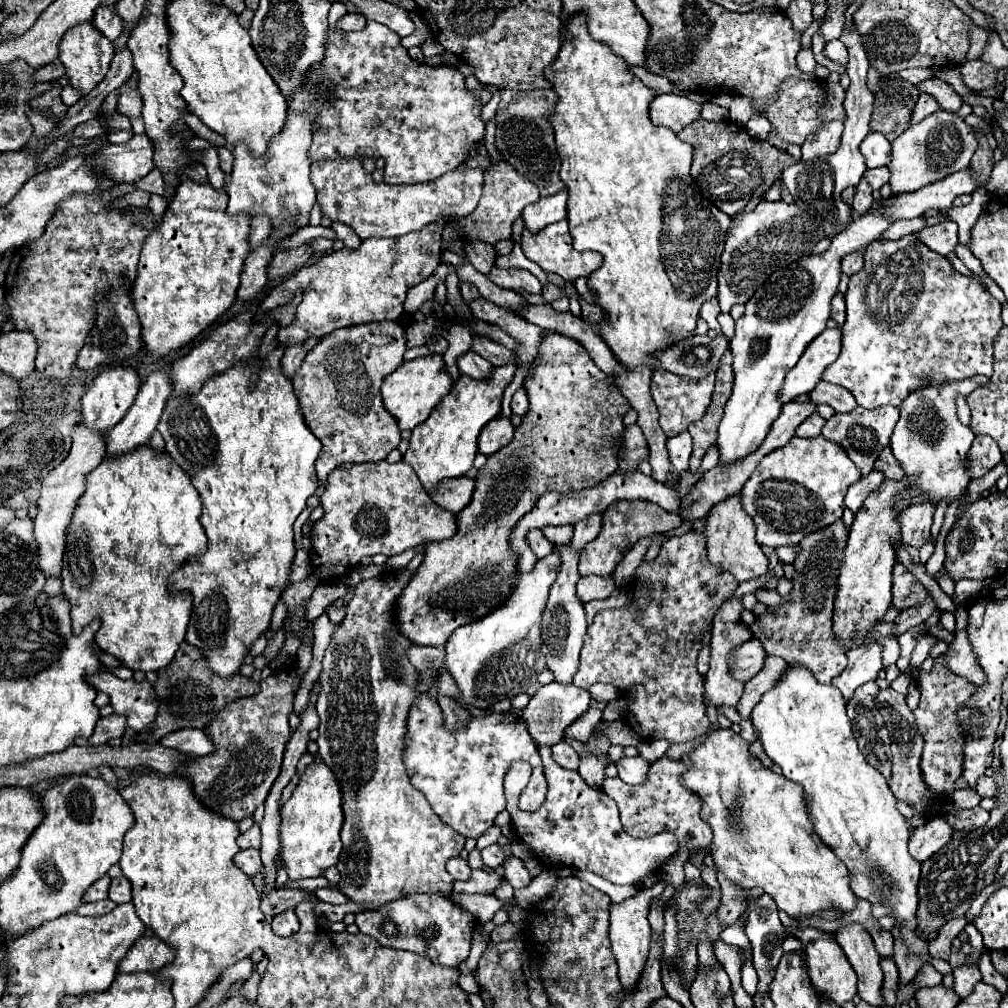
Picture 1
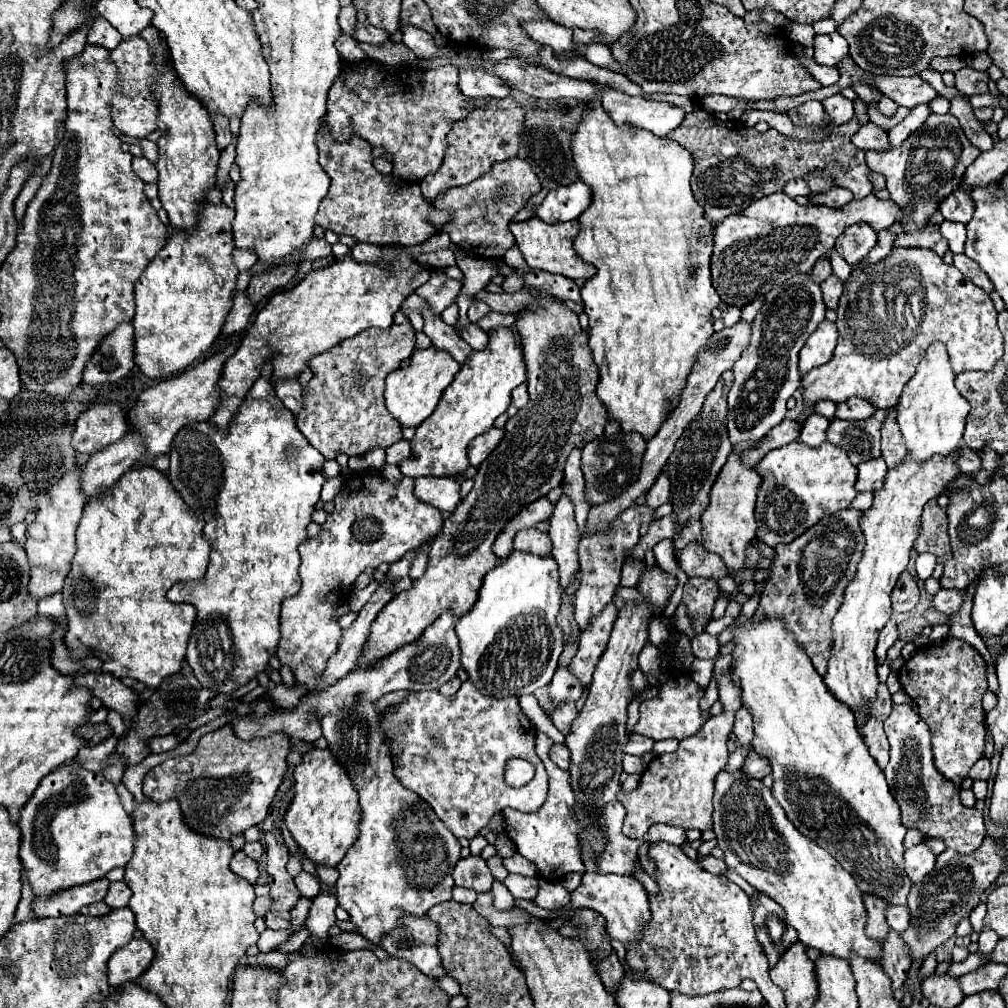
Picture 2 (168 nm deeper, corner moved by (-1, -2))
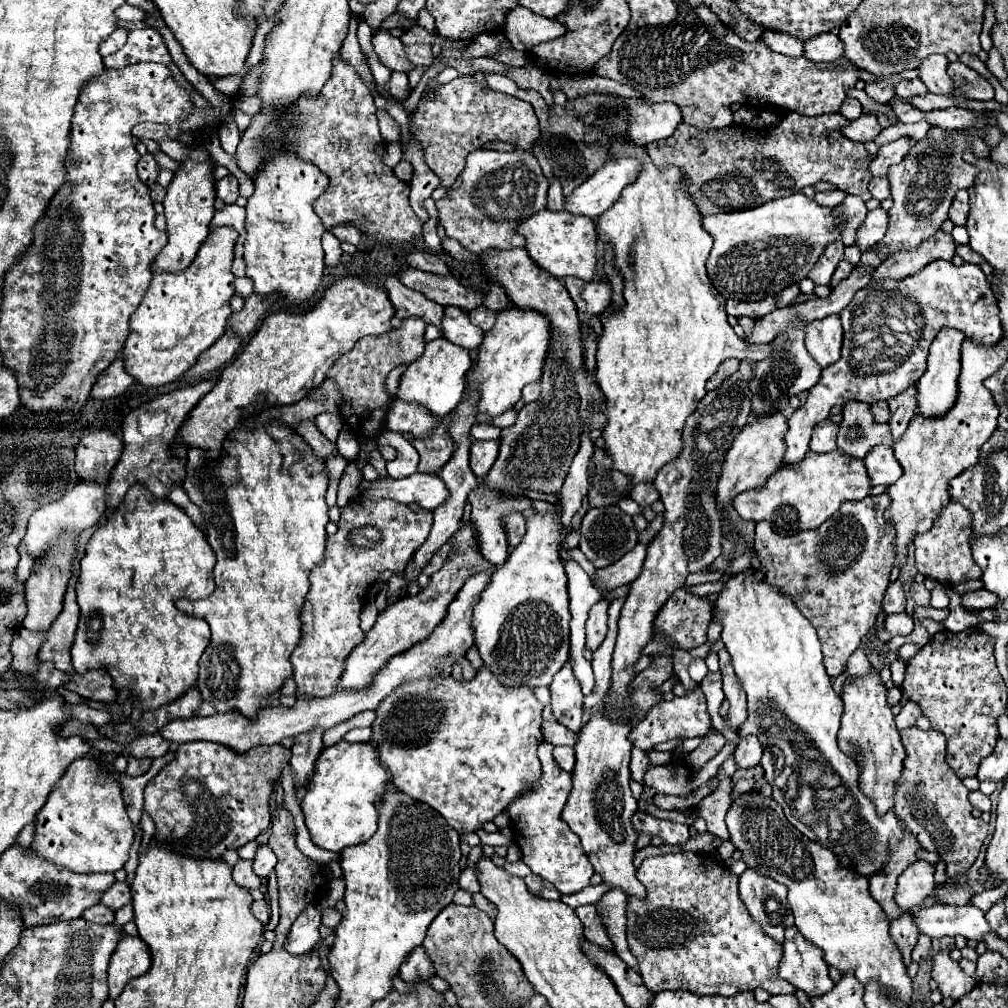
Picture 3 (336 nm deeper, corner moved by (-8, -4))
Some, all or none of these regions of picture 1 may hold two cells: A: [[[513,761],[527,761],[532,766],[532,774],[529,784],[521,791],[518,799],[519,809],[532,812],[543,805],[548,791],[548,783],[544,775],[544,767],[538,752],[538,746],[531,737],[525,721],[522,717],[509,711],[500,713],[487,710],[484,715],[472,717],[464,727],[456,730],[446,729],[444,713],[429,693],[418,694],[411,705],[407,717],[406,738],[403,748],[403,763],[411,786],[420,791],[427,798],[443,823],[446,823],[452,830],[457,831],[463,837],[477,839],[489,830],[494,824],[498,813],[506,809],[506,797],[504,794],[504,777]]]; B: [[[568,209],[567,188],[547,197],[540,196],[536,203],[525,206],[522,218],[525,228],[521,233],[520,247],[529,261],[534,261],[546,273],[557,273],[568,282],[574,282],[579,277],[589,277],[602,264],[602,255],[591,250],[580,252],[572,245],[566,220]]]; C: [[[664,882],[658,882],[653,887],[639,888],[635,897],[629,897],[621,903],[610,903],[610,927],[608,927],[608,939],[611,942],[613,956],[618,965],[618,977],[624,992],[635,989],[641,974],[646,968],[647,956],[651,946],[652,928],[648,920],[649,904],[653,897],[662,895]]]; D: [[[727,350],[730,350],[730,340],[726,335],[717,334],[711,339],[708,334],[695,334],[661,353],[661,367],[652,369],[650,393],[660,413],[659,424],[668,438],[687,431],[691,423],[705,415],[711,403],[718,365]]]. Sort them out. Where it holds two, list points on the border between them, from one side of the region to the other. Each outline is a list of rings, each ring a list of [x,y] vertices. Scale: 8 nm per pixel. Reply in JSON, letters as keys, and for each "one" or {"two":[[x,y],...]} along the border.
{"A":"one","B":{"two":[[565,219],[547,224],[536,231],[531,231],[525,227]]},"C":"one","D":{"two":[[661,367],[670,372],[690,377],[695,381],[712,371],[715,372]]}}

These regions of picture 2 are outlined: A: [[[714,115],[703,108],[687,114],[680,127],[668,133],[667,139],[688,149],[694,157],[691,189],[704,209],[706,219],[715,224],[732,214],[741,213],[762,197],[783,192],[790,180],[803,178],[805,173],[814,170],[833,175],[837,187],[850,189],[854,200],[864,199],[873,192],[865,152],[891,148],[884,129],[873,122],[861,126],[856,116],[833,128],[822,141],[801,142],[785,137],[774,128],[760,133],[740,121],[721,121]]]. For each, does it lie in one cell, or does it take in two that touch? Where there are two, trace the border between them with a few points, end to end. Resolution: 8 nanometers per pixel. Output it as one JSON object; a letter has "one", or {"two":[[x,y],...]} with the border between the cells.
{"A":{"two":[[861,126],[851,137],[851,141],[864,152]]}}

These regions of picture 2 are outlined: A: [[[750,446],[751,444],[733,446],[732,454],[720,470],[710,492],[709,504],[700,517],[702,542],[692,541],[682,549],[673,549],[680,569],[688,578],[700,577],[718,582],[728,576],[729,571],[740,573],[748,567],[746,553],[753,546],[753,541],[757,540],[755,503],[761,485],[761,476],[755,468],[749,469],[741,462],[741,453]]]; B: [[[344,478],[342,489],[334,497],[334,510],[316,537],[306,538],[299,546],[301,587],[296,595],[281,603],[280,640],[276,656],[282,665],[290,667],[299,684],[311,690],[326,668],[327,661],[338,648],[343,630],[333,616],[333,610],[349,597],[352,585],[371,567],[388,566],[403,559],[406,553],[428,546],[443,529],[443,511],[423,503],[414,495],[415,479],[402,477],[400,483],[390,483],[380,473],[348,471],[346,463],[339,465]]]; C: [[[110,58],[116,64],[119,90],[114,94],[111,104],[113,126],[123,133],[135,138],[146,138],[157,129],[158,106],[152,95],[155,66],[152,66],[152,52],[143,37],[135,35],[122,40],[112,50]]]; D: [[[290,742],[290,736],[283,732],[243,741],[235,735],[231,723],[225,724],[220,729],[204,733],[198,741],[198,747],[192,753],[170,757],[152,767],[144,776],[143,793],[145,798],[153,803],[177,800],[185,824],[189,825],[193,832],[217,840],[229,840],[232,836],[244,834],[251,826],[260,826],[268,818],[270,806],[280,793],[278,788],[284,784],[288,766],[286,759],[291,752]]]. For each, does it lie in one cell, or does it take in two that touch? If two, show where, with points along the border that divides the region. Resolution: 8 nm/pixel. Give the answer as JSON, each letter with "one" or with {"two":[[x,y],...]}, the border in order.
{"A":{"two":[[701,542],[708,550],[717,554],[729,570]]},"B":"one","C":"one","D":"one"}

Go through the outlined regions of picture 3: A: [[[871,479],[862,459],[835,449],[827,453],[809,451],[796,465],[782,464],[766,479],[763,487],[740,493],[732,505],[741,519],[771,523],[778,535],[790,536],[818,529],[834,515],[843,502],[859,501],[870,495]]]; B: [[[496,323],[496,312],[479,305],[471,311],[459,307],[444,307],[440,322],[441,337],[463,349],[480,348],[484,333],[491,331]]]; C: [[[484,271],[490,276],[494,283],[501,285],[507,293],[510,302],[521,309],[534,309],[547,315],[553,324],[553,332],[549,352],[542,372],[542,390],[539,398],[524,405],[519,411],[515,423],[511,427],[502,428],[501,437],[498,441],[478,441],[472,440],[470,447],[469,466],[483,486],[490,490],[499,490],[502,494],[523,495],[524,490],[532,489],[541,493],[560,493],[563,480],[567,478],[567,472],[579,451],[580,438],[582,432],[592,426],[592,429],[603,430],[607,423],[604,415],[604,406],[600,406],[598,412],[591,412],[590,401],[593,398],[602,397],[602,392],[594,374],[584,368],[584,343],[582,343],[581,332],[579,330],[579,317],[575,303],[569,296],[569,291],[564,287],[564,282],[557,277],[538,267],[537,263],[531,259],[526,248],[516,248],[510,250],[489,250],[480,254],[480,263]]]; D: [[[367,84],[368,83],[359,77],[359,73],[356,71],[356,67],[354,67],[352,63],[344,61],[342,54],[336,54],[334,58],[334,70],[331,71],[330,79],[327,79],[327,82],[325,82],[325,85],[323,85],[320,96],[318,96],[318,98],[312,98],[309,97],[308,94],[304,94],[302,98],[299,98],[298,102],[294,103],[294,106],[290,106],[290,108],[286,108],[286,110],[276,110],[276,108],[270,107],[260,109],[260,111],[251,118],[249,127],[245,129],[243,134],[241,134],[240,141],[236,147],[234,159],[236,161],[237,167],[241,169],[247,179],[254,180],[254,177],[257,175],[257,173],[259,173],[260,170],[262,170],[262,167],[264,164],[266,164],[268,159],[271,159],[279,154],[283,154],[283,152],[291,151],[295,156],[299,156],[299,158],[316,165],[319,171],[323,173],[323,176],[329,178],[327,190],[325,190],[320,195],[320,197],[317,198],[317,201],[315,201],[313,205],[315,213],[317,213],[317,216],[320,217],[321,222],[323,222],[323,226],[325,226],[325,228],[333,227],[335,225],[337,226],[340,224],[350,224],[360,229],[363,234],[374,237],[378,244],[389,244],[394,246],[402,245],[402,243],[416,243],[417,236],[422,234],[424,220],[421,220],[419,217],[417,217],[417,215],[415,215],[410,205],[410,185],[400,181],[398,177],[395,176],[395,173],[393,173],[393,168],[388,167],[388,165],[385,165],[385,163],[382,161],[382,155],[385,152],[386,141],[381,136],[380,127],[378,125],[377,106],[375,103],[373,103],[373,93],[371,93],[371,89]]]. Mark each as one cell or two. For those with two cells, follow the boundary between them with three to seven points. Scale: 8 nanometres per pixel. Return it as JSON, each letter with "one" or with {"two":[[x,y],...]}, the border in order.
{"A":"one","B":{"two":[[468,312],[468,320],[484,332]]},"C":{"two":[[498,441],[496,458],[486,474],[479,479]]},"D":"one"}

